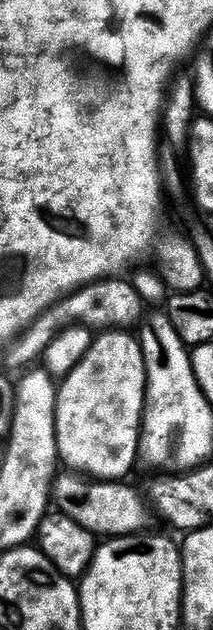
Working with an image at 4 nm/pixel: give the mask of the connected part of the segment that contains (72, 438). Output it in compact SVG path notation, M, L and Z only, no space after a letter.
M104 332L93 337L90 352L59 383L56 392L56 439L59 461L92 480L124 480L138 462L148 377L139 337Z

